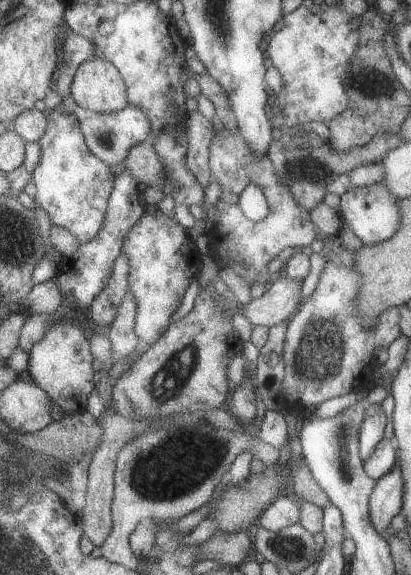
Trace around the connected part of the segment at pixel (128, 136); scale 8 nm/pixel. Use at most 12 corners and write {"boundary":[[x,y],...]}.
{"boundary":[[76,101],[90,151],[111,166],[125,163],[153,127],[142,109],[103,115]]}

